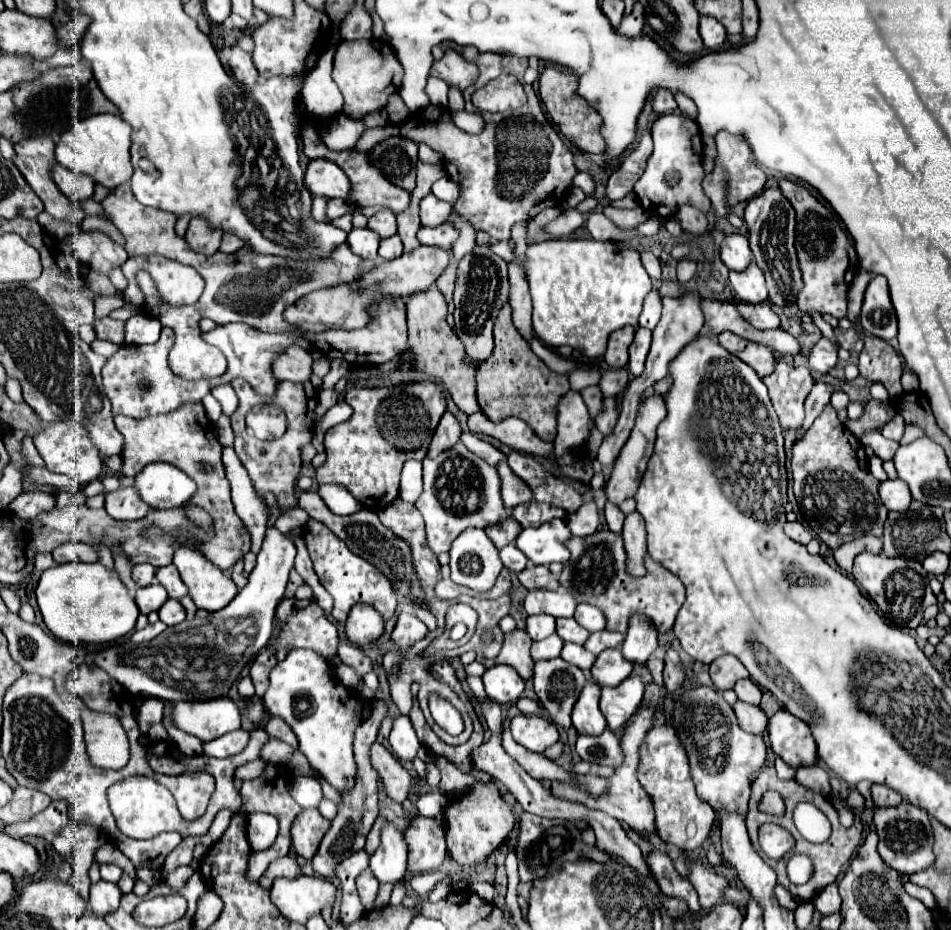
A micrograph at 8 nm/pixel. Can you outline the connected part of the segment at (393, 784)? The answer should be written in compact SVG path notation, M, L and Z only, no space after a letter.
M380 742L370 746L370 764L378 772L388 798L394 802L404 802L410 796L412 786L408 770Z

